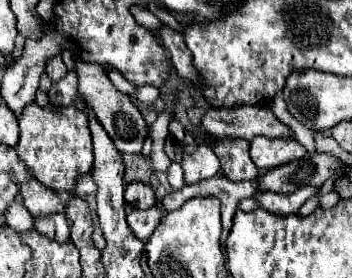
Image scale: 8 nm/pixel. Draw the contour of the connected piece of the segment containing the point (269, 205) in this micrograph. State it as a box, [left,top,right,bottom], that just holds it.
[256,186,318,216]

